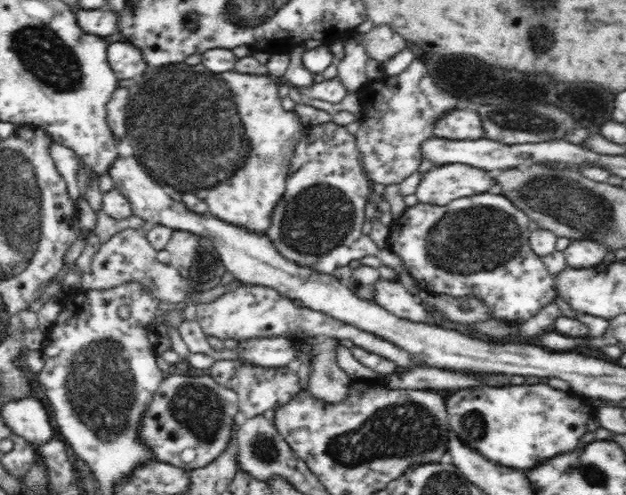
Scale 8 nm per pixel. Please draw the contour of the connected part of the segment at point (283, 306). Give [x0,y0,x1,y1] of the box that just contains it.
[194,284,415,369]

